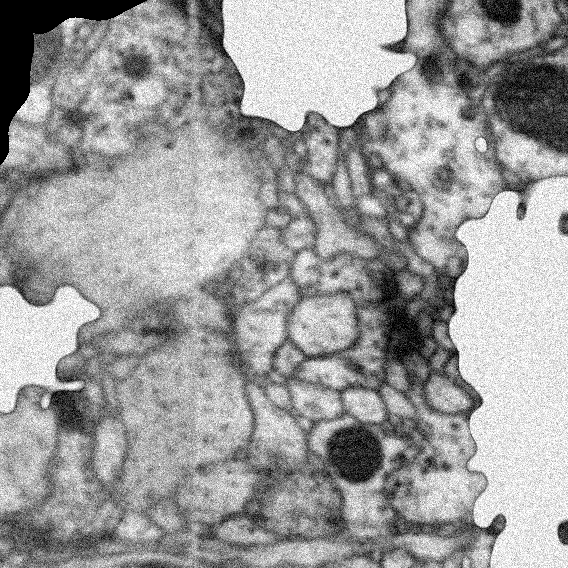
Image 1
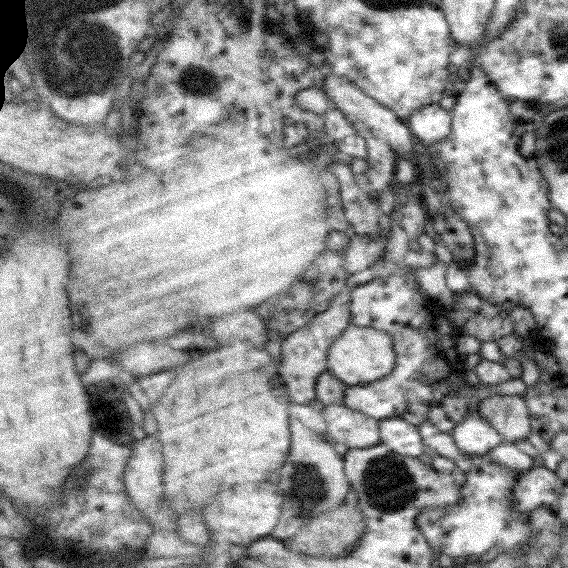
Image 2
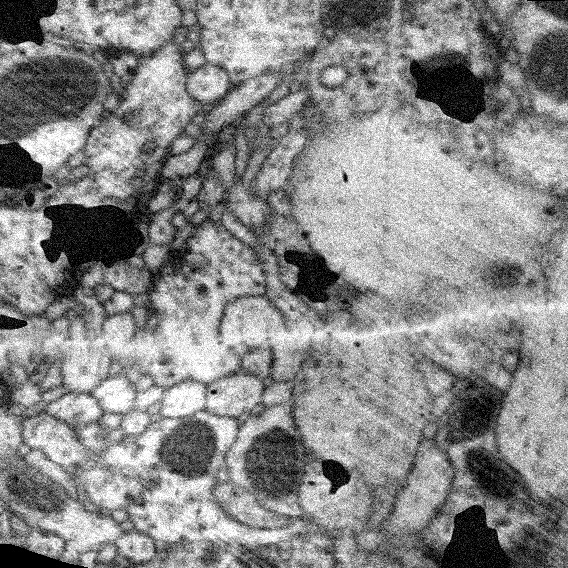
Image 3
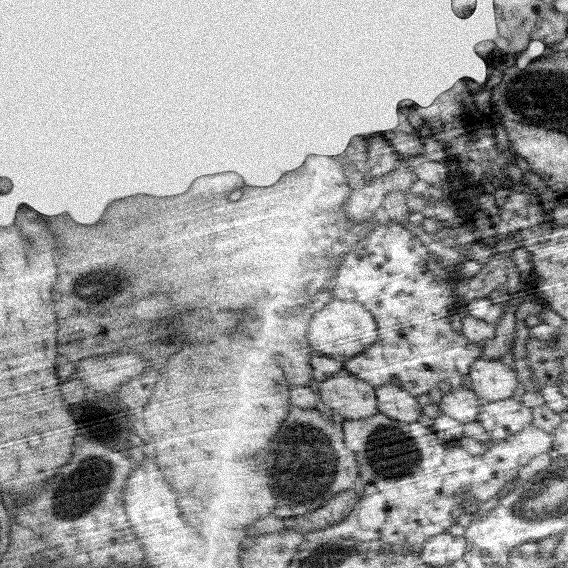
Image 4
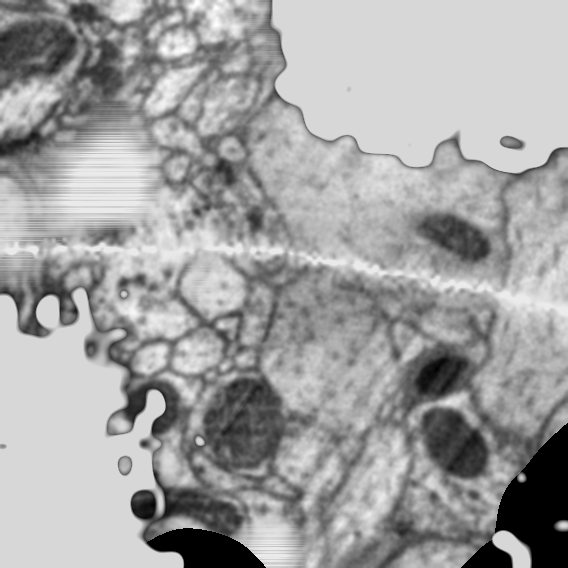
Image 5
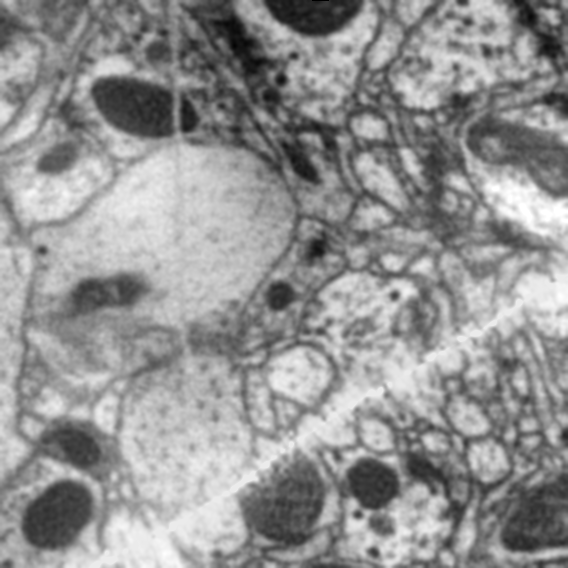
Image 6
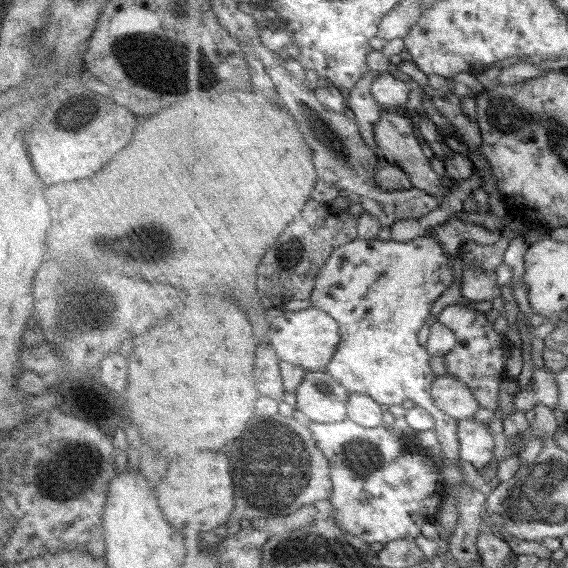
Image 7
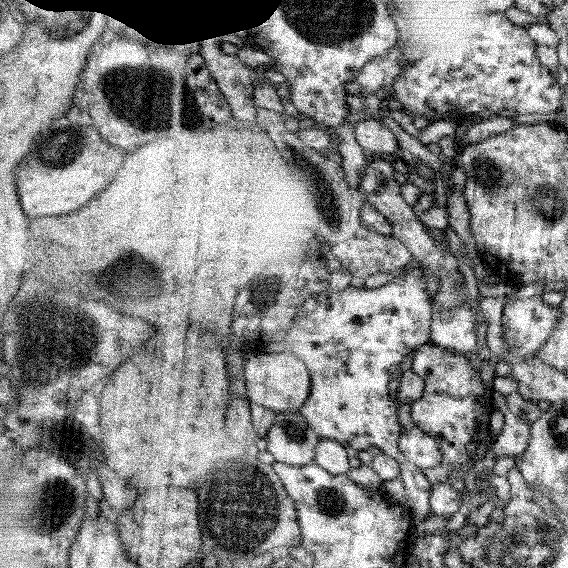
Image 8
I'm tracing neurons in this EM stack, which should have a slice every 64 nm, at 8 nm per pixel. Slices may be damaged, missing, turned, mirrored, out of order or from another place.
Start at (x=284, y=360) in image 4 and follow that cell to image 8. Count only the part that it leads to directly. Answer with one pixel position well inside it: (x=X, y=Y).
(x=242, y=427)

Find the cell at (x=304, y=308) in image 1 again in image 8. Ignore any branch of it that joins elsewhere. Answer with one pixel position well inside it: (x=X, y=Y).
(x=282, y=382)

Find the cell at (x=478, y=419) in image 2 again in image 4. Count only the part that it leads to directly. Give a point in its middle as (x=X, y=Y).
(x=463, y=404)

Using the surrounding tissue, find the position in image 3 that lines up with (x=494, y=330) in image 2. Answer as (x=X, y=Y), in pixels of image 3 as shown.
(x=121, y=281)

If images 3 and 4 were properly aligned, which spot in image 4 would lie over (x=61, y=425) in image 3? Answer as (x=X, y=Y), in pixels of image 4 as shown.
(x=519, y=431)

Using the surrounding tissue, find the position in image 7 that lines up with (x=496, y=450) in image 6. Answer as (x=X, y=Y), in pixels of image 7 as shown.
(x=484, y=427)

